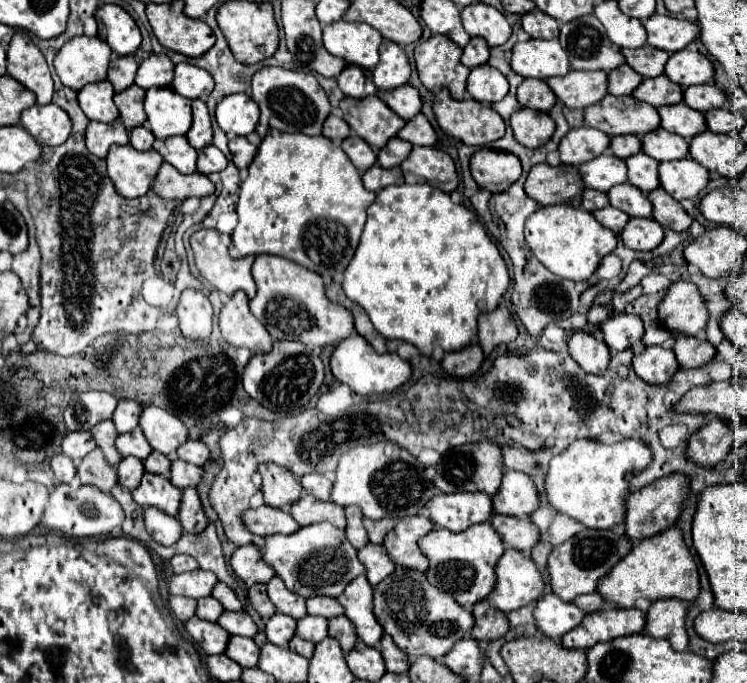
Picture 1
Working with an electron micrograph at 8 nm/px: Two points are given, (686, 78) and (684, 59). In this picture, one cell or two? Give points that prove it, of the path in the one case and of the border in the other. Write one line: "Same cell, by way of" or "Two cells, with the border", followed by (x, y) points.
Same cell, by way of (688, 77)

